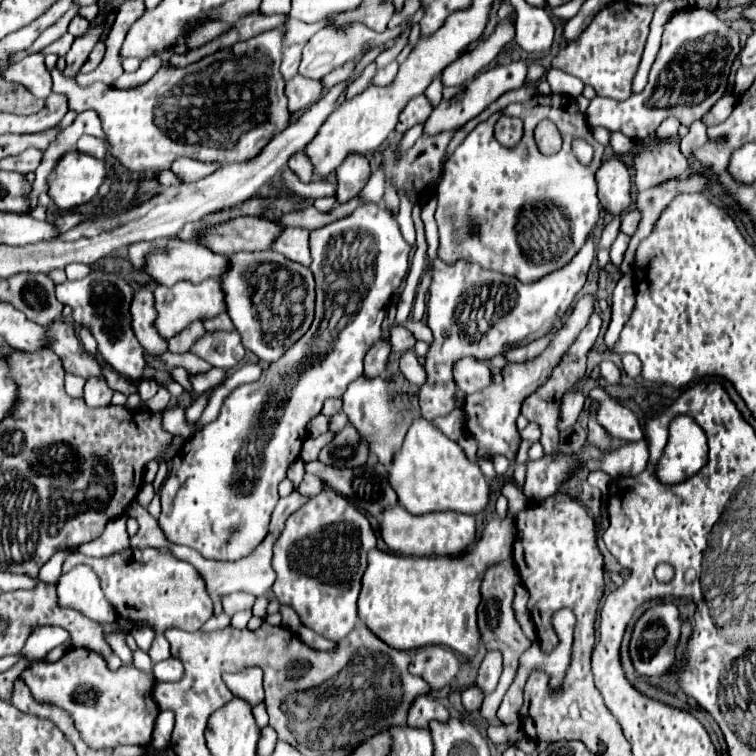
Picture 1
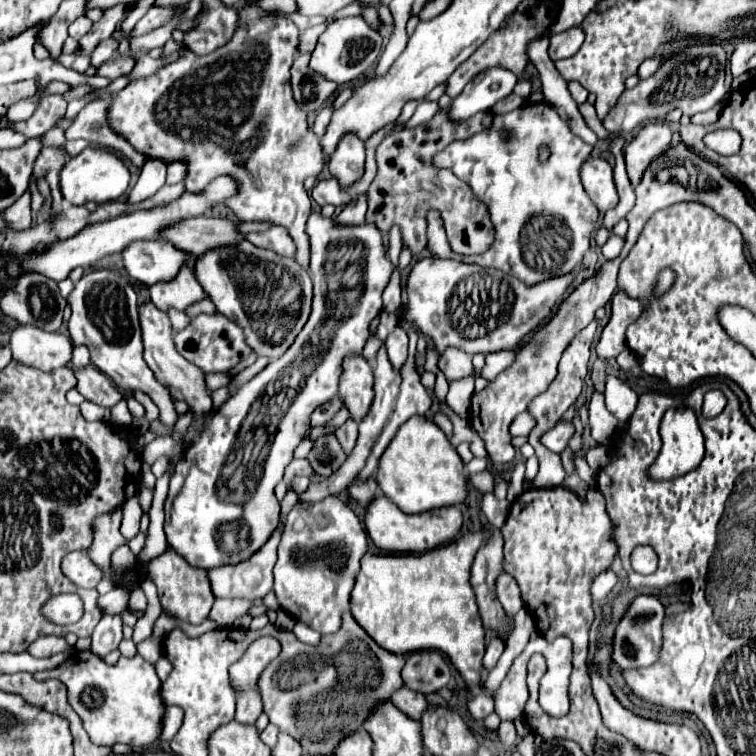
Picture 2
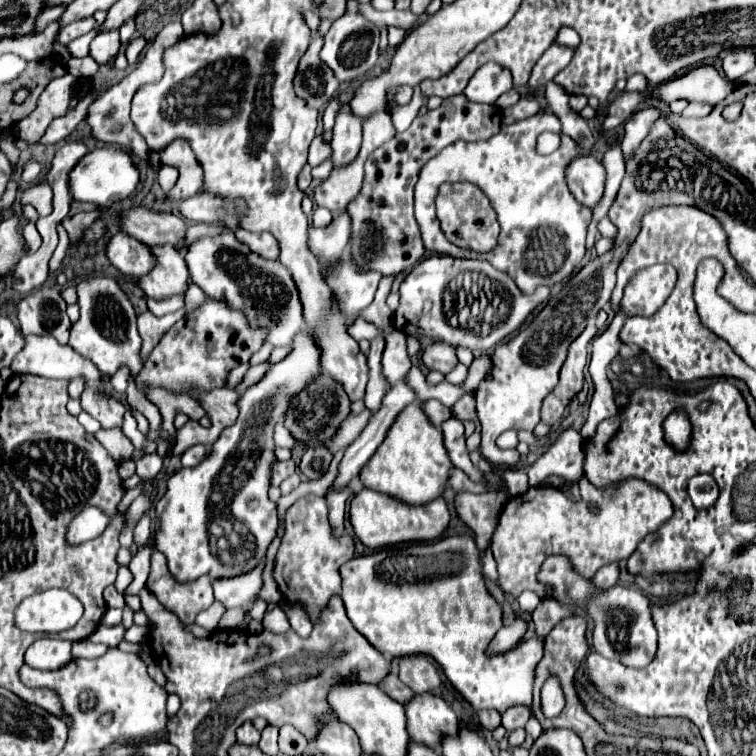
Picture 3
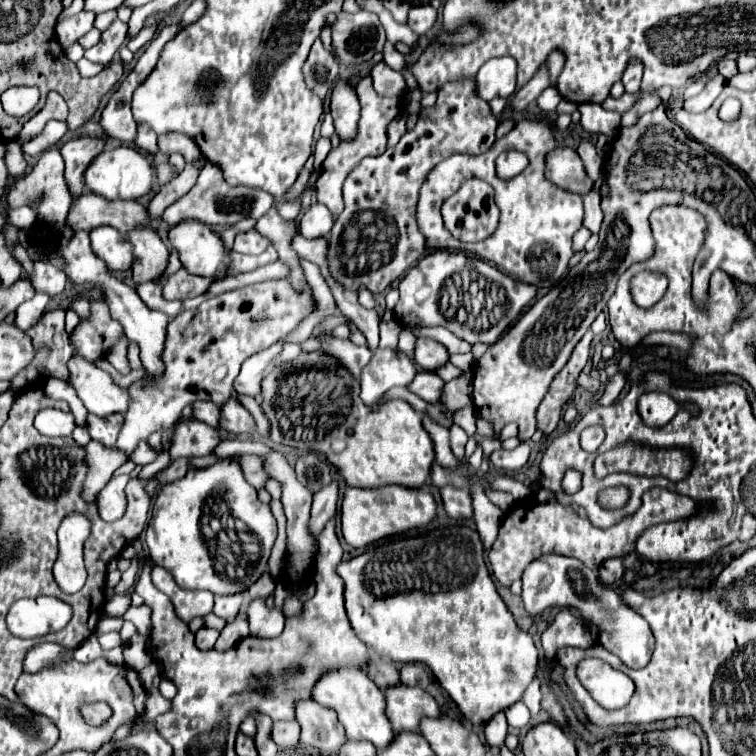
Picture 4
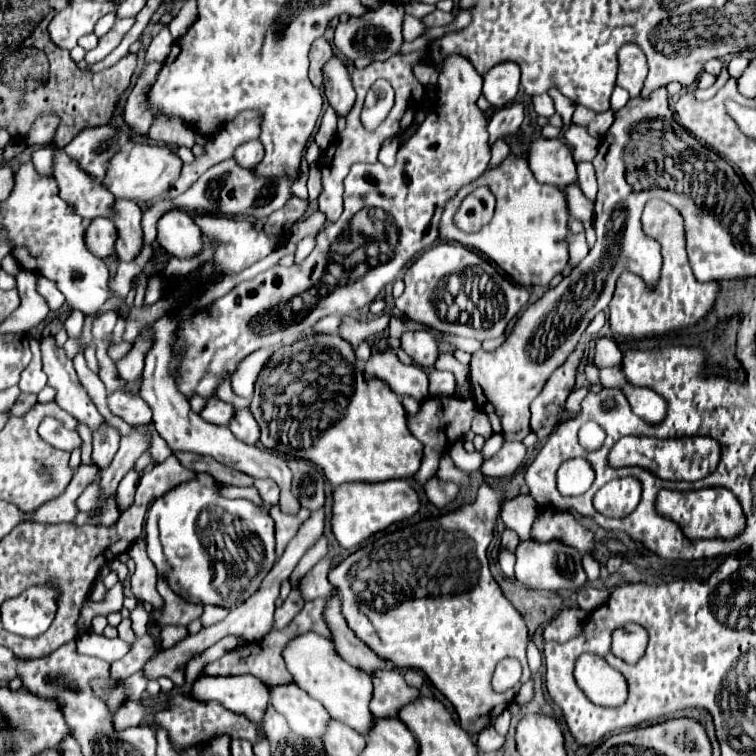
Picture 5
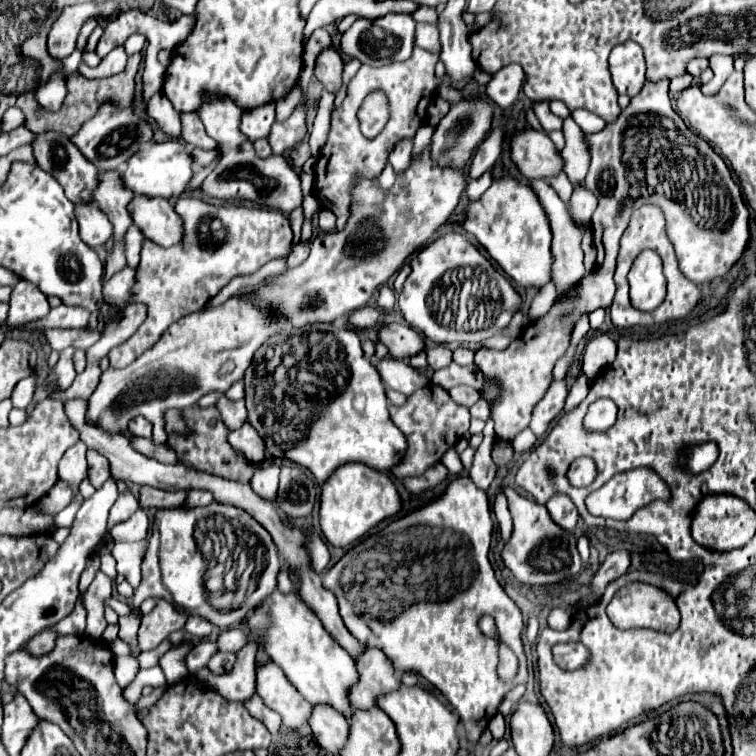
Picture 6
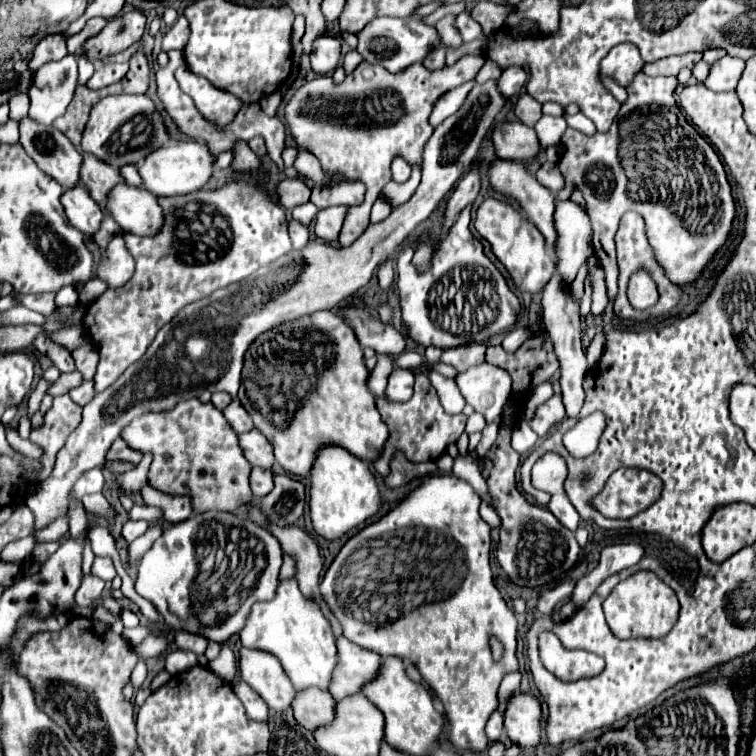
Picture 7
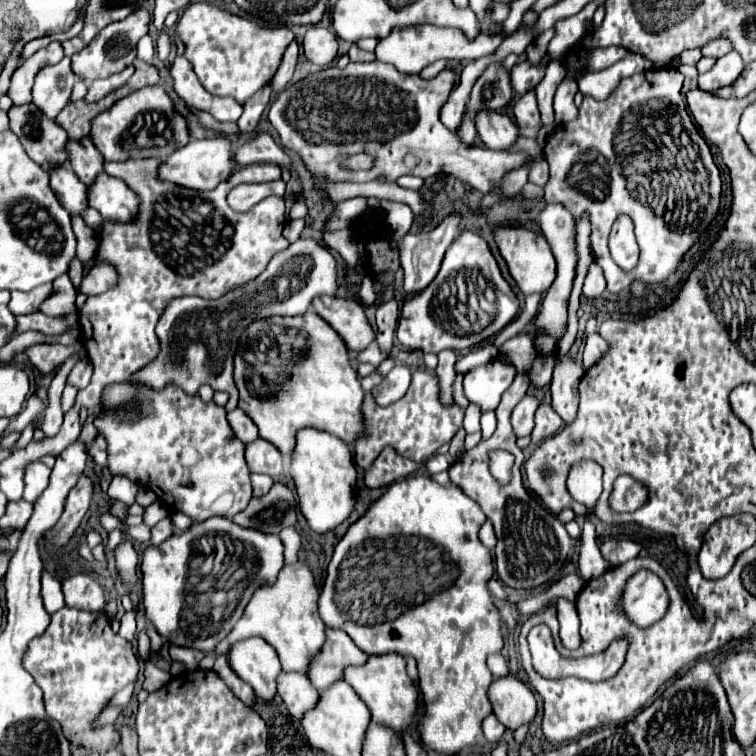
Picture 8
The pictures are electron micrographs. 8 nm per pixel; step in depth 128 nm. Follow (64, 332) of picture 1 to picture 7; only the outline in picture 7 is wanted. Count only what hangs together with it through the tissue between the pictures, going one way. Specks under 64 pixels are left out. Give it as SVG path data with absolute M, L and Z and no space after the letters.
M92 468L92 470L84 472L84 476L74 484L74 488L72 488L72 496L74 496L76 500L82 500L82 496L86 496L86 494L102 492L102 488L104 488L102 468Z

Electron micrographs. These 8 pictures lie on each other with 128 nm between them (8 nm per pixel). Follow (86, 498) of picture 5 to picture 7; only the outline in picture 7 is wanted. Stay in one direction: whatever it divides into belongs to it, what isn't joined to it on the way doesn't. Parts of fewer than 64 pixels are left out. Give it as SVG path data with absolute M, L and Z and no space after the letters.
M58 518L56 522L52 522L50 526L46 526L44 530L40 530L36 534L36 540L38 542L54 542L54 540L60 540L62 536L68 534L68 518Z

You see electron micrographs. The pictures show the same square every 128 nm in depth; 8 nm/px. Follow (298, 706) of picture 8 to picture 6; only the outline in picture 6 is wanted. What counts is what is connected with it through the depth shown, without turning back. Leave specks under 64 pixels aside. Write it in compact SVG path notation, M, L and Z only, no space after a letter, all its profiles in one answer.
M316 704L310 712L308 724L316 740L330 752L338 752L344 746L348 734L348 720L330 704Z

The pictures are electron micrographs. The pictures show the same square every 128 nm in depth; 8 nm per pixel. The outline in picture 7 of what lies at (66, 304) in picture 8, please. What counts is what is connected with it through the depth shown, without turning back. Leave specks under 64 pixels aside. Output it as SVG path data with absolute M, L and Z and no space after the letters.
M46 292L46 294L40 294L40 296L18 294L18 300L20 300L22 306L26 306L26 308L30 308L34 312L40 312L42 316L50 316L56 310L54 298L56 298L56 292Z

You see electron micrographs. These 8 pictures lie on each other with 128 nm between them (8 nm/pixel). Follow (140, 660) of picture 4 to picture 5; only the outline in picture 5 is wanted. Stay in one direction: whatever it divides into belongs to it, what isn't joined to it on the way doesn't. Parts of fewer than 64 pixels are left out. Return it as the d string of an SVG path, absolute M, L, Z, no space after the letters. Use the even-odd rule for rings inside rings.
M138 599L136 607L131 611L130 619L137 636L142 636L147 632L149 613L144 609L140 599ZM92 630L81 632L76 639L76 644L78 653L98 657L109 664L121 659L130 651L130 644L119 637L109 639Z

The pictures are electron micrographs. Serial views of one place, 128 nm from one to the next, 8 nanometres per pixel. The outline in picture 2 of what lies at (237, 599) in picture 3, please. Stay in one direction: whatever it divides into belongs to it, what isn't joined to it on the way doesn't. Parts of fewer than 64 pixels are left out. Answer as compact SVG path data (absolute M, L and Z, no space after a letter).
M276 530L270 540L250 558L236 566L214 568L208 572L216 598L264 598L272 590L272 568L282 530Z

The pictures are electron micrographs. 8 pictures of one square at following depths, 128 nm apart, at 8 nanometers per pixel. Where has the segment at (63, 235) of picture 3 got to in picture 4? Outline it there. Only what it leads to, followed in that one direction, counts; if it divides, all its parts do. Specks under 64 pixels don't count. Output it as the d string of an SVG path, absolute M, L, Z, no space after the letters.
M38 293L31 300L22 303L15 312L15 326L24 331L33 327L44 313L49 300L47 294Z

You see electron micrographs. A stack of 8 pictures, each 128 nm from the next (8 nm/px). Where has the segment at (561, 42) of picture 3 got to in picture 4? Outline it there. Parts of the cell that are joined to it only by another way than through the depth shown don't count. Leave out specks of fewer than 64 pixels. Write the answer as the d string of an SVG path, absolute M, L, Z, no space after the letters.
M554 50L546 61L549 70L550 86L556 87L556 80L564 67L565 56L560 50Z

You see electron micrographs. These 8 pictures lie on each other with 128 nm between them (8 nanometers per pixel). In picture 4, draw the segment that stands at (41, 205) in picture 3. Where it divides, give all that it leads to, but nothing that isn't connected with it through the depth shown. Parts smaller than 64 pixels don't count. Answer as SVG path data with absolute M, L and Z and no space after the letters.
M58 148L44 150L40 154L40 160L36 162L34 170L28 176L18 178L8 186L6 202L10 208L18 208L18 206L28 204L28 200L32 200L32 196L40 196L40 194L44 194L44 204L40 206L40 222L50 224L52 228L62 228L68 208L70 208L70 202L72 202L72 194L68 192L68 184L64 178L64 160L62 160Z

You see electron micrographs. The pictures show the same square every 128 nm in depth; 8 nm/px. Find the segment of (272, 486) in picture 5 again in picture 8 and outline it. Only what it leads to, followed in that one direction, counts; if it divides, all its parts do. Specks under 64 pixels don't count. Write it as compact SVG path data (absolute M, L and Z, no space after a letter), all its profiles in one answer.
M252 474L252 496L256 496L256 498L264 496L272 488L272 484L274 484L272 478L260 476L260 474Z

